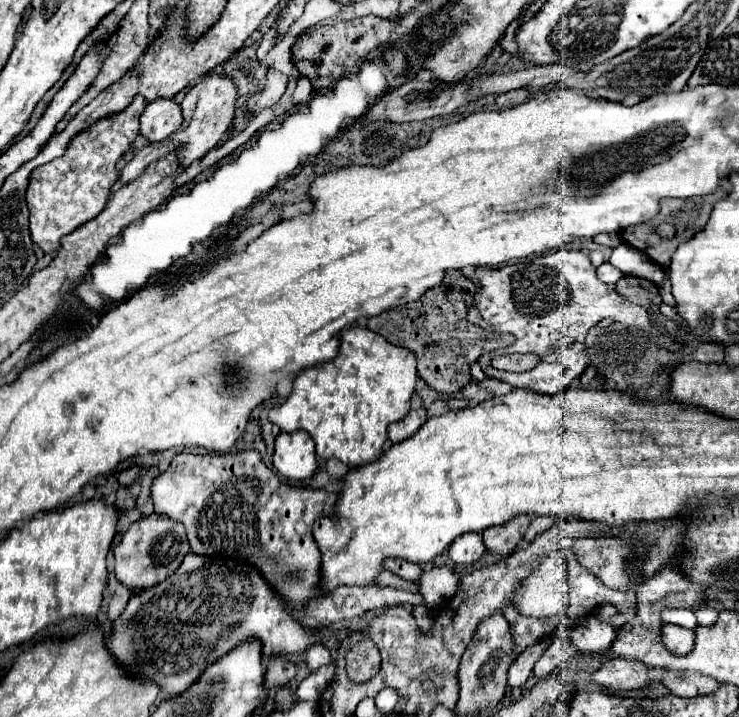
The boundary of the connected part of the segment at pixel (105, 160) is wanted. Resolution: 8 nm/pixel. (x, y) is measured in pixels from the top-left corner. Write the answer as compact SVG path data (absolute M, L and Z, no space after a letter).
M130 105L126 111L110 119L102 119L102 123L94 123L94 127L88 127L74 137L64 157L34 169L34 175L30 175L30 187L26 191L26 203L30 211L30 235L42 251L58 251L64 235L72 233L106 209L112 187L120 177L116 163L128 149L132 149L134 139L140 135L138 119L144 107L146 105Z

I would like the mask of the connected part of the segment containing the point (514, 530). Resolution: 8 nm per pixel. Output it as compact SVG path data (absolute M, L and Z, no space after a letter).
M516 515L504 525L494 525L482 533L486 549L498 553L498 555L510 555L516 545L522 541L526 529L530 527L532 517L530 515Z

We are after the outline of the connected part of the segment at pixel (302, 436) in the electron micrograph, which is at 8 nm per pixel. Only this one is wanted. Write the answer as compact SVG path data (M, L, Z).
M282 431L276 437L276 451L272 459L276 471L286 479L306 479L316 469L314 441L306 431Z

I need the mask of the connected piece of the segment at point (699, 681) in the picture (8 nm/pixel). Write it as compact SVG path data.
M668 671L662 679L662 683L678 697L698 697L698 695L708 695L718 691L720 683L716 679L710 679L706 675L680 675L680 673L672 673Z

